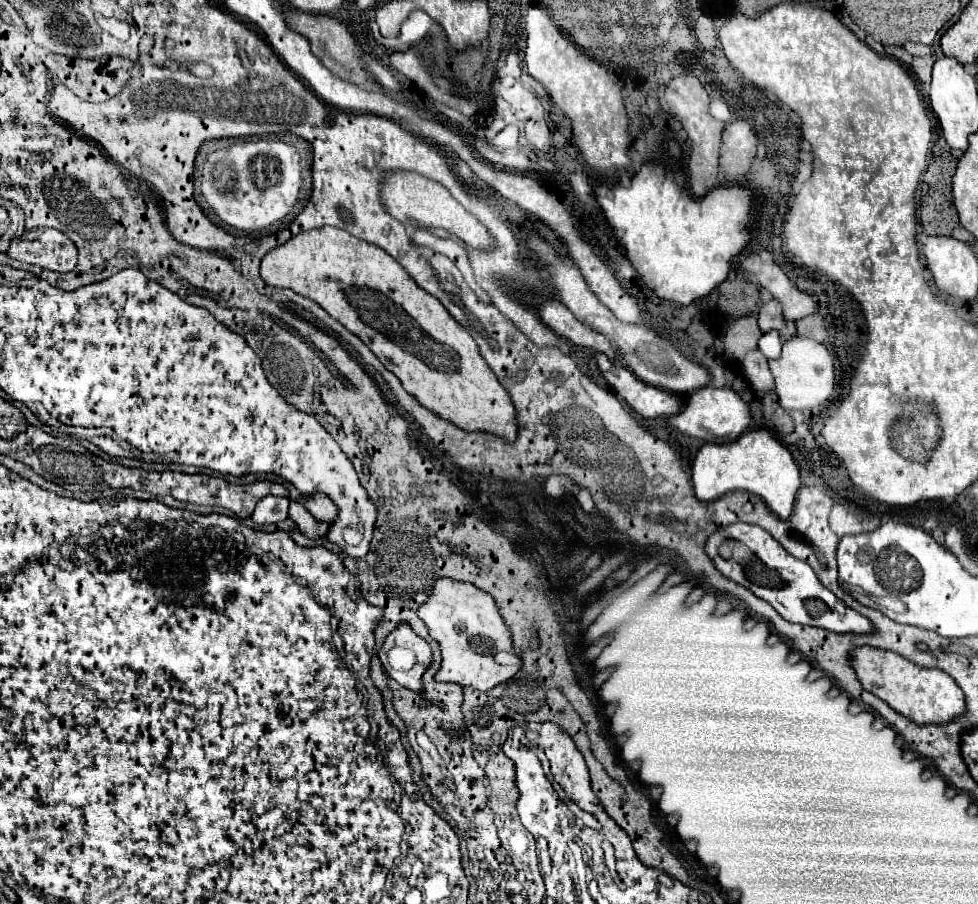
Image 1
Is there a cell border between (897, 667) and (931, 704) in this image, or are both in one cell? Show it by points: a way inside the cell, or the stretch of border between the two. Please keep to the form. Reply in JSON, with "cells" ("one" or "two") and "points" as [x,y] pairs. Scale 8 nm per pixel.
{"cells":"one","points":[[901,680],[917,696],[925,698]]}

